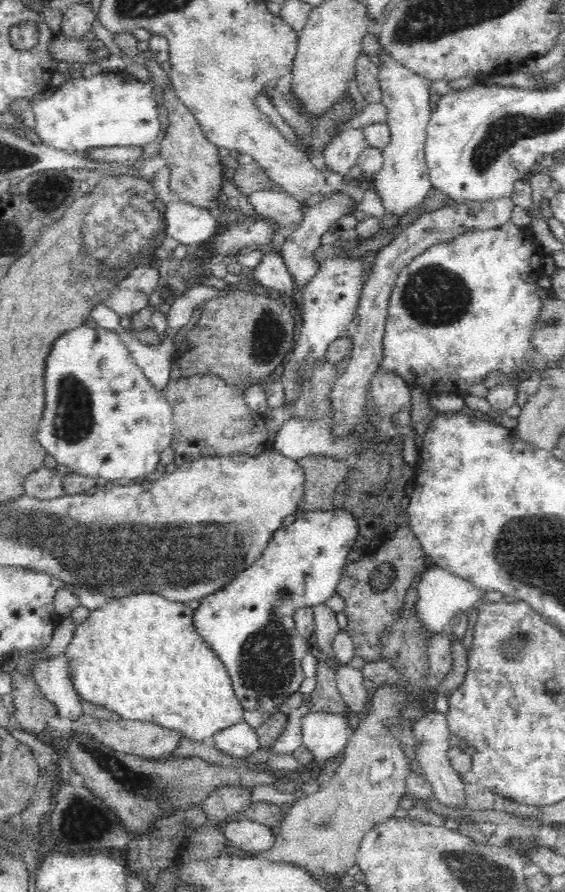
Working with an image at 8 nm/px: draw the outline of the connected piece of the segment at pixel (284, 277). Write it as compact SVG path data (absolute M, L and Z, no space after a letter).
M277 248L264 254L262 262L253 272L253 277L260 285L279 290L286 297L292 295L292 292L296 290L295 276L288 270L287 264Z

